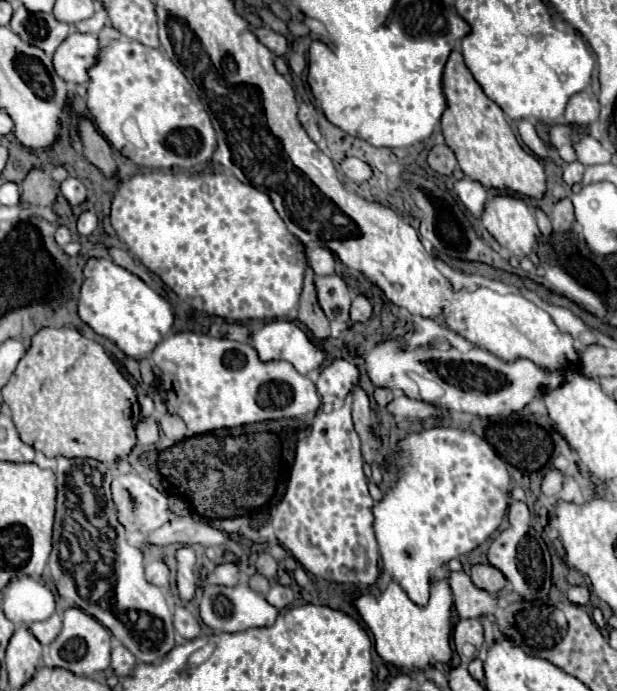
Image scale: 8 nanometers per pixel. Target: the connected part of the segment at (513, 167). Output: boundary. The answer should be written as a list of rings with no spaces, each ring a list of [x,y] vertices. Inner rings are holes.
[[[454,49],[446,61],[446,67],[442,73],[442,89],[446,95],[442,133],[444,133],[446,145],[454,151],[462,171],[470,179],[480,181],[484,187],[508,189],[524,197],[540,199],[546,191],[542,163],[520,147],[502,109],[484,95],[482,87],[476,83],[476,79],[464,65],[462,53],[458,49]]]

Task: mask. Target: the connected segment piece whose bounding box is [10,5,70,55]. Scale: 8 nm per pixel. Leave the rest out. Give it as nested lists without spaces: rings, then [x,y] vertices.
[[[24,5],[14,11],[10,19],[10,29],[22,41],[40,47],[46,55],[52,55],[70,33],[68,23],[56,21],[50,13],[30,13]]]

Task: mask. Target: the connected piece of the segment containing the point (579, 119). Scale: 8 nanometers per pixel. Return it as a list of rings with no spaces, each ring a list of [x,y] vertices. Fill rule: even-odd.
[[[580,91],[572,95],[566,107],[566,121],[574,125],[590,125],[598,119],[600,115],[600,103],[594,93]]]

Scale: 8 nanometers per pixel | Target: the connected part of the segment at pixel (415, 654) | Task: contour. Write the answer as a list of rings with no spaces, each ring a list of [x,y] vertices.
[[[448,577],[432,579],[430,599],[424,607],[416,605],[406,591],[392,579],[378,595],[360,595],[352,601],[358,615],[364,619],[374,635],[376,653],[384,663],[402,669],[424,669],[436,663],[448,665],[452,661],[450,633],[452,633],[452,589]]]

